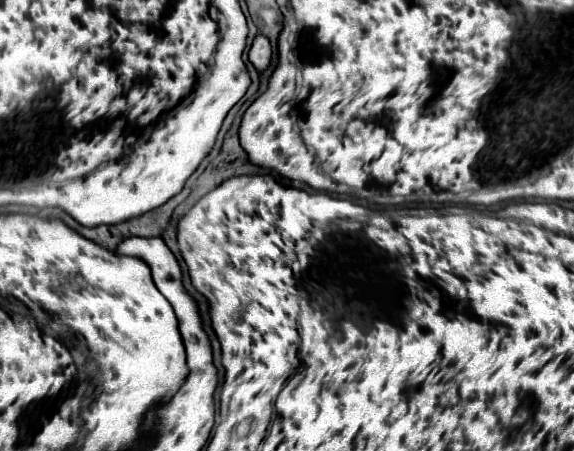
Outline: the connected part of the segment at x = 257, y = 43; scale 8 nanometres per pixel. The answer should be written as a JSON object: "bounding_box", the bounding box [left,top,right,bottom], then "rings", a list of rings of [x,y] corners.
{"bounding_box":[248,35,272,71],"rings":[[[258,35],[250,47],[250,53],[248,53],[248,59],[250,63],[258,69],[258,71],[266,71],[268,65],[270,65],[270,59],[272,59],[272,47],[270,47],[270,41],[268,37],[264,35]]]}

